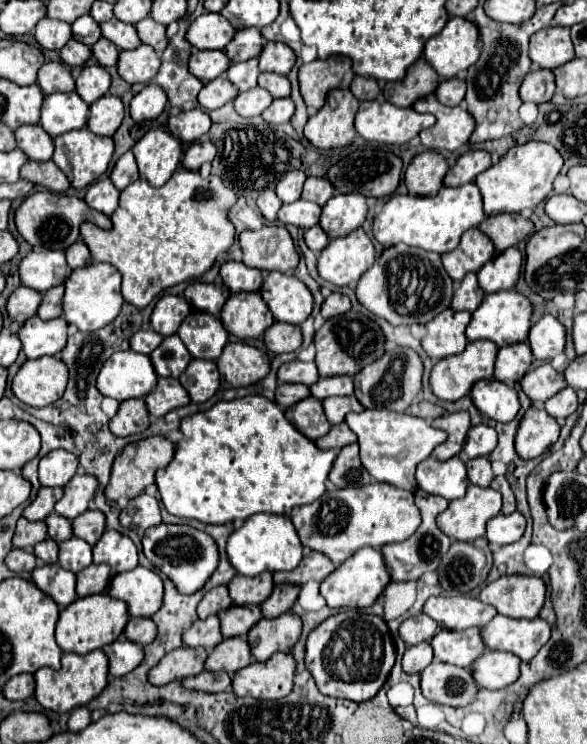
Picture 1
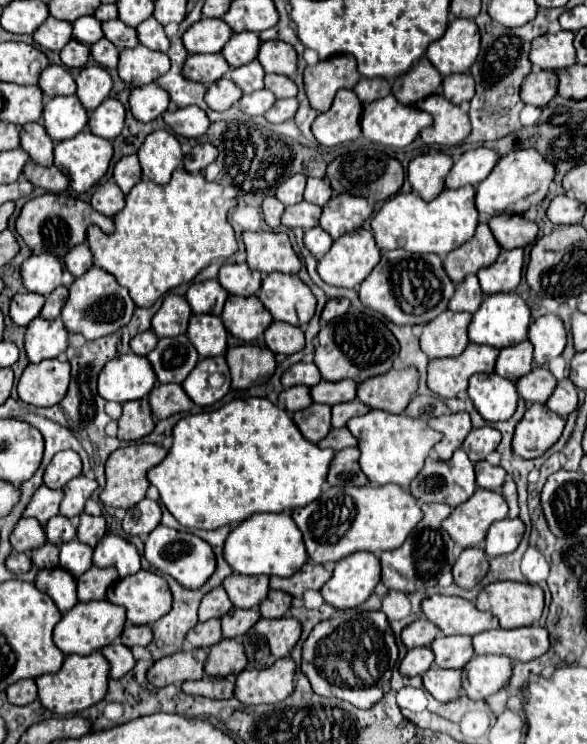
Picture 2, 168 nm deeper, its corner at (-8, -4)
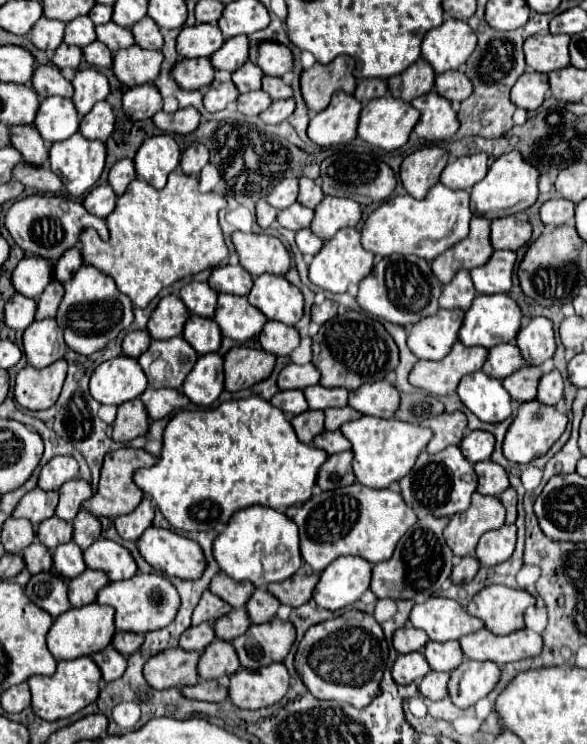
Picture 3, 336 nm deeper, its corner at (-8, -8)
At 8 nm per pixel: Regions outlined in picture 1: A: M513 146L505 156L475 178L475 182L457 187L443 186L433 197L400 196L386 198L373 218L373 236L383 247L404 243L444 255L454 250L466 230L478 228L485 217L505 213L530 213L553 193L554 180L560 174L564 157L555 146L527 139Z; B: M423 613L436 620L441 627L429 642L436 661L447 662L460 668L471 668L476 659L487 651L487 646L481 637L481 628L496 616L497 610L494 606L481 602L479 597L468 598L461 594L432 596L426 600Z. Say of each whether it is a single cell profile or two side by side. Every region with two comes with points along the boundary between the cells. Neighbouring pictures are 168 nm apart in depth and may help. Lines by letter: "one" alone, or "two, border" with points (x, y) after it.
A: two, border (475, 182), (481, 195), (485, 216)
B: two, border (480, 628), (473, 626), (463, 630), (441, 629)

